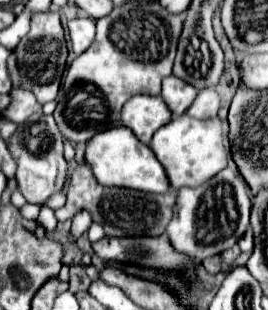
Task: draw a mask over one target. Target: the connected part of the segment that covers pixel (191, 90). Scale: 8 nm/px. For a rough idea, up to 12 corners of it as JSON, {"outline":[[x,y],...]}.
{"outline":[[178,76],[162,80],[162,98],[184,114],[198,90]]}

